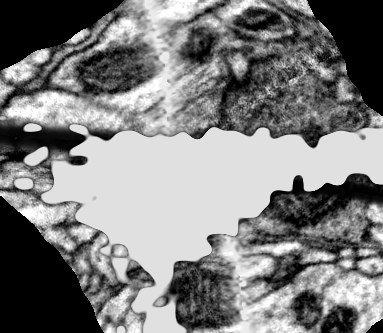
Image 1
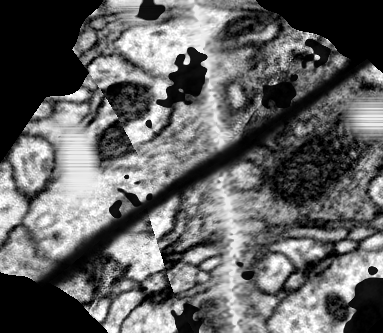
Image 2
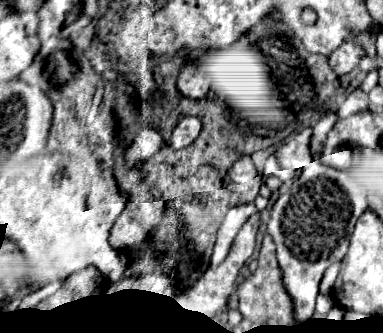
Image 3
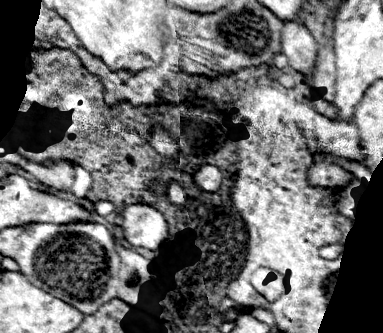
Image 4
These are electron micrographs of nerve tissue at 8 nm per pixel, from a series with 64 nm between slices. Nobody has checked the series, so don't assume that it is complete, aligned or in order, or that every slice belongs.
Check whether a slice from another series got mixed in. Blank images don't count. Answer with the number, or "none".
none

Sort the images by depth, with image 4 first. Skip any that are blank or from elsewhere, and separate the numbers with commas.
4, 3, 1, 2

